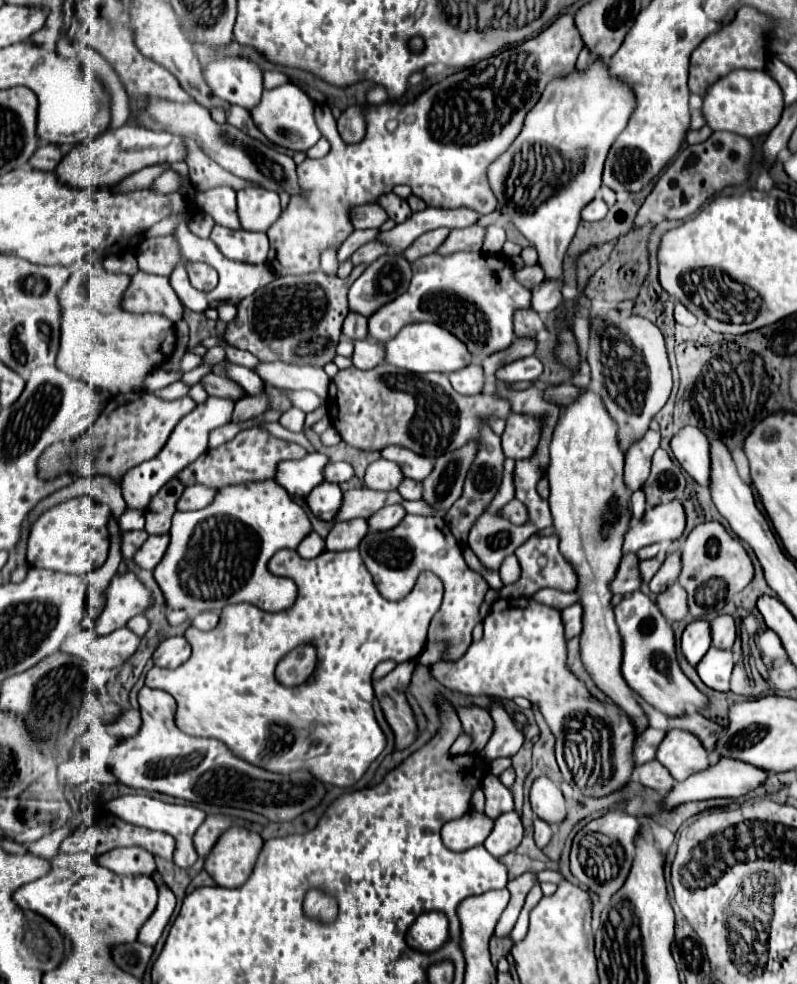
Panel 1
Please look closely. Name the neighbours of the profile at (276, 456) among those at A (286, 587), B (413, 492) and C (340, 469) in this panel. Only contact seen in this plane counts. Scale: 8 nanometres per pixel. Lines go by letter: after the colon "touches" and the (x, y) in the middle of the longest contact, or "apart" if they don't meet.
A: touches (244, 482)
B: apart
C: apart

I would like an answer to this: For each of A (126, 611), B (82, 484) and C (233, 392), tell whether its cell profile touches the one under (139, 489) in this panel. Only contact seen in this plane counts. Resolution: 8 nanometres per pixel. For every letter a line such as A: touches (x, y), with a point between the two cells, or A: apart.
A: apart
B: touches (122, 495)
C: touches (222, 397)

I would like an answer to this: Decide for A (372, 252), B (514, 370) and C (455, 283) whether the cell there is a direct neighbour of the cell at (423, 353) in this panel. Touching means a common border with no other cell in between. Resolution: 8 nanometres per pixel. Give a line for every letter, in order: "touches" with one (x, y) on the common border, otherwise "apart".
A: apart
B: apart
C: touches (443, 328)

